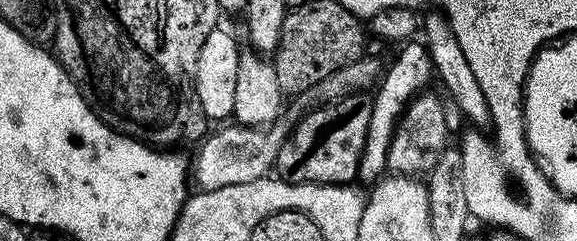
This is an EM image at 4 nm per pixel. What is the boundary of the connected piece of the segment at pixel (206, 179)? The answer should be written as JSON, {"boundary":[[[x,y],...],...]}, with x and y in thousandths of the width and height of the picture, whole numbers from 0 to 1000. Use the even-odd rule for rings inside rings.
{"boundary":[[[627,241],[620,257],[594,274],[555,344],[529,357],[518,390],[508,398],[487,456],[485,473],[459,527],[425,527],[421,515],[395,510],[374,552],[366,548],[347,602],[341,660],[336,660],[336,743],[348,788],[369,793],[392,768],[430,763],[433,751],[459,739],[477,689],[487,606],[506,556],[508,531],[520,498],[563,423],[596,407],[612,386],[624,386],[646,365],[662,295],[662,261],[652,245]]]}

